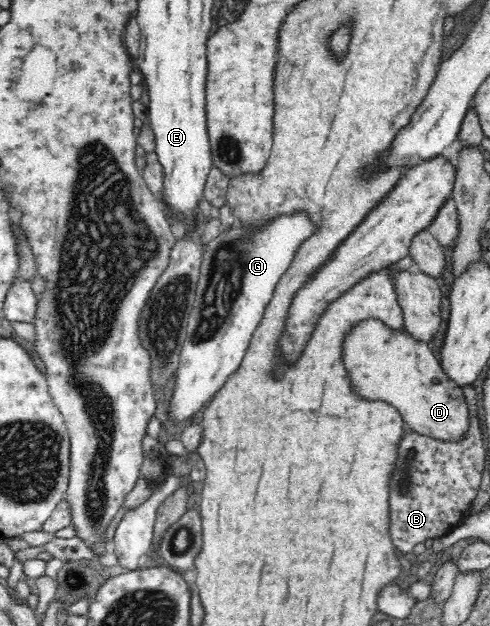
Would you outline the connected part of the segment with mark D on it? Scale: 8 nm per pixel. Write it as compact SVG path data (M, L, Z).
M366 320L357 328L359 330L355 332L355 336L351 336L351 344L347 348L347 370L351 372L351 376L355 376L355 384L359 384L359 388L363 388L367 396L383 399L397 408L405 423L415 433L439 442L463 442L471 430L469 405L463 387L445 373L440 359L435 356L433 350L427 344L412 338L408 331L388 330L384 324L376 320Z

